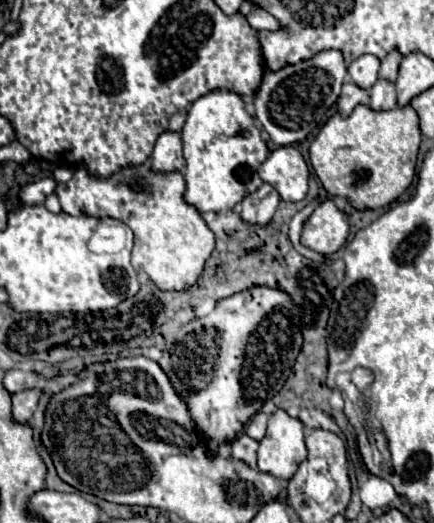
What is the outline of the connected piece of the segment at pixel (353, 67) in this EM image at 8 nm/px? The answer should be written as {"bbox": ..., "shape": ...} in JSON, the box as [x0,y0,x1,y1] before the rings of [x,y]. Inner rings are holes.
{"bbox":[349,54,381,90],"shape":[[[363,54],[361,58],[357,58],[349,64],[349,78],[357,86],[369,90],[379,78],[379,64],[381,64],[381,60],[375,58],[373,54]]]}

